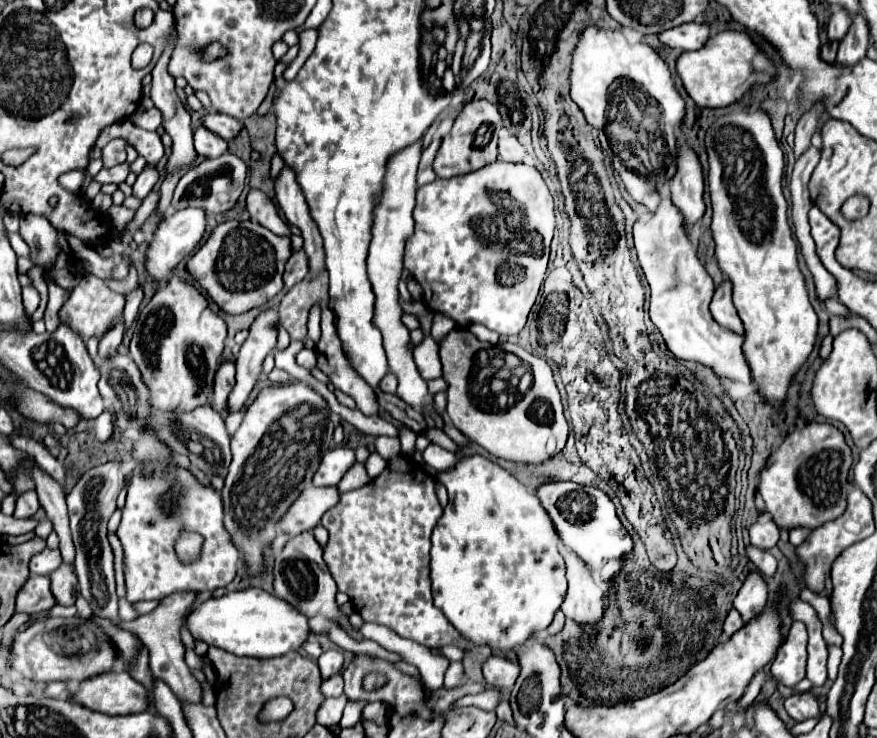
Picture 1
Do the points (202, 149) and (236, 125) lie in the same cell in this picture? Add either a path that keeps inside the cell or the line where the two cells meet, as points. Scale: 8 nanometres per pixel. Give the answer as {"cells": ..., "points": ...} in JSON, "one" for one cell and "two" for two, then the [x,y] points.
{"cells":"two","points":[[200,123],[207,127],[207,129],[213,131],[213,133],[217,133],[219,137],[222,137],[223,139],[225,139],[225,141],[228,142]]}

